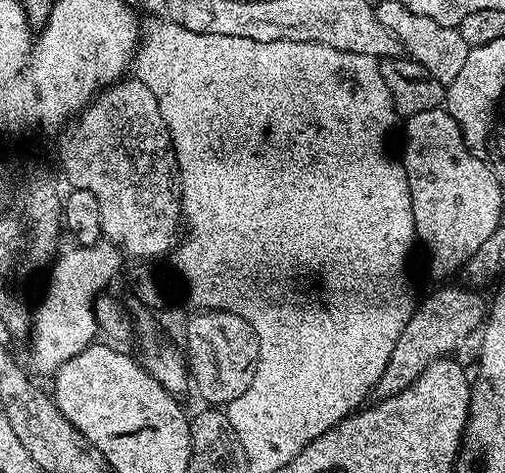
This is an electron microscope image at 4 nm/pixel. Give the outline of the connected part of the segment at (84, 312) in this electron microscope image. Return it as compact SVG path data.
M100 239L94 245L74 248L67 254L64 252L50 266L47 294L39 306L34 306L33 328L29 333L36 355L47 355L59 363L69 360L96 340L95 301L106 290L103 288L118 275L119 268L125 262L124 254L107 239Z

